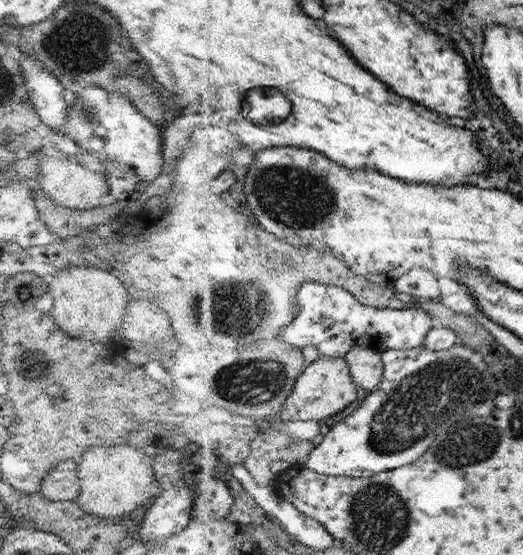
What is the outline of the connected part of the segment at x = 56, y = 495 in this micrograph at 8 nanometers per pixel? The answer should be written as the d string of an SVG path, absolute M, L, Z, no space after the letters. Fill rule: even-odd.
M66 459L51 468L41 485L41 494L50 501L75 501L80 495L77 459Z

